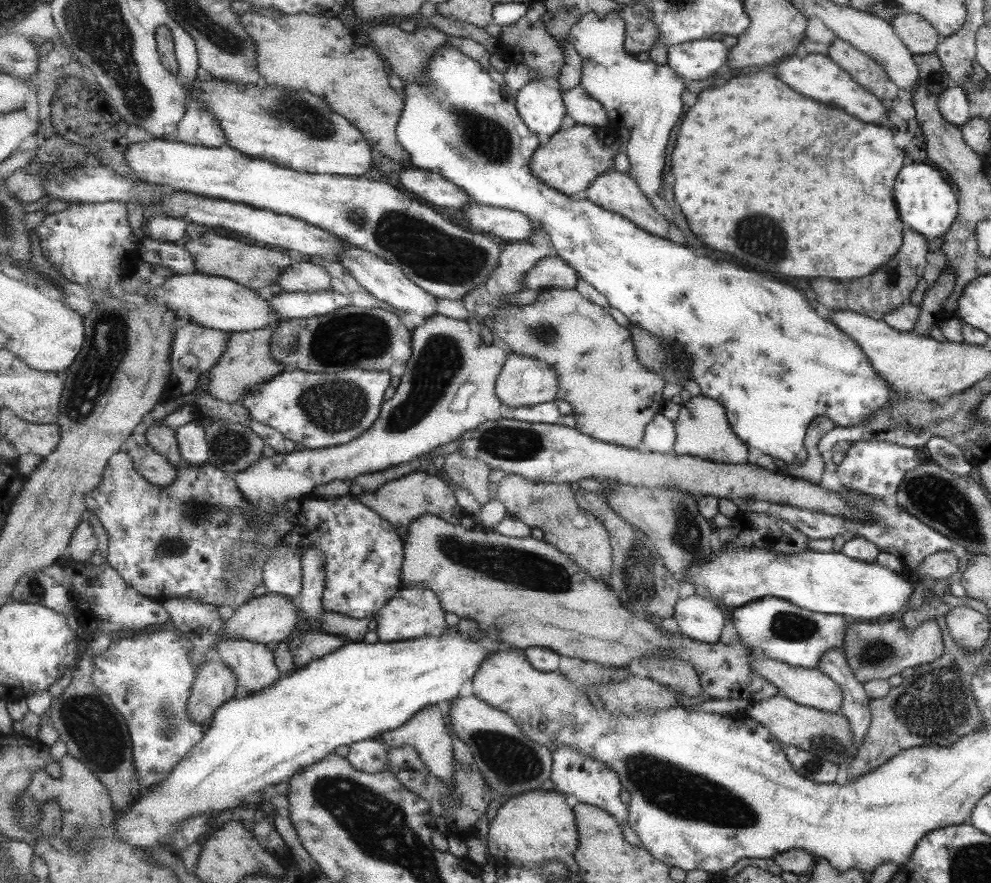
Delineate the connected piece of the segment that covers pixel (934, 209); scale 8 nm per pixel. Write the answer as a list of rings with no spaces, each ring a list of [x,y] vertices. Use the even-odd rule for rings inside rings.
[[[913,163],[903,167],[899,180],[895,180],[895,200],[899,200],[899,216],[903,216],[903,222],[927,238],[939,237],[939,234],[947,232],[957,218],[958,200],[955,200],[955,194],[941,174],[927,164]]]

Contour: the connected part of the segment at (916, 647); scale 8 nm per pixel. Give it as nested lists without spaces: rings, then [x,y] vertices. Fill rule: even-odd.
[[[933,620],[921,623],[909,632],[901,628],[901,622],[877,622],[874,624],[851,624],[846,628],[842,648],[848,667],[859,682],[873,679],[887,679],[899,674],[903,668],[913,668],[931,662],[941,655],[943,645],[941,630]]]

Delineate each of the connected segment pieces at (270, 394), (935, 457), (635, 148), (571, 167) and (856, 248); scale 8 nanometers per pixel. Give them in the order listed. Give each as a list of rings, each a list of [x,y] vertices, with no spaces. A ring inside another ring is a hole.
[[[355,368],[338,373],[307,372],[299,369],[283,371],[273,380],[254,386],[244,398],[243,404],[251,411],[251,420],[272,426],[289,440],[301,442],[307,449],[329,448],[350,443],[374,426],[382,411],[383,396],[391,382],[391,374],[382,370]]]
[[[931,435],[924,446],[929,451],[929,458],[933,463],[938,464],[942,469],[947,469],[947,472],[967,475],[971,467],[975,465],[969,461],[958,445],[947,442],[942,436]]]
[[[615,12],[607,16],[597,16],[595,13],[586,14],[571,31],[570,42],[575,45],[579,54],[584,58],[583,79],[581,87],[585,88],[589,95],[603,104],[603,111],[608,120],[620,121],[625,130],[629,130],[629,140],[625,148],[629,160],[627,176],[632,177],[646,198],[655,200],[659,188],[661,188],[661,168],[663,168],[663,150],[669,140],[669,132],[675,126],[675,122],[681,116],[681,98],[683,82],[674,69],[666,64],[655,64],[649,61],[639,61],[633,54],[626,51],[624,41],[626,40],[625,24],[617,17]]]
[[[575,125],[554,134],[545,146],[541,146],[530,162],[530,169],[551,188],[557,188],[567,196],[575,196],[577,192],[589,190],[590,184],[603,172],[613,170],[613,158],[615,152],[619,152],[619,143],[613,128],[601,130],[600,127]]]
[[[749,72],[745,76],[731,78],[725,82],[723,88],[713,88],[713,90],[703,90],[697,98],[697,104],[691,106],[687,112],[683,124],[681,124],[681,134],[677,134],[675,148],[671,154],[671,174],[675,176],[675,202],[679,210],[683,212],[693,236],[701,240],[703,244],[719,250],[733,254],[737,260],[747,264],[755,272],[777,272],[777,274],[787,274],[793,278],[833,278],[833,280],[849,280],[849,278],[859,278],[869,272],[883,268],[889,258],[898,252],[901,246],[899,240],[899,230],[903,230],[901,220],[895,210],[895,202],[891,196],[891,186],[893,180],[901,168],[903,152],[893,146],[891,142],[891,132],[885,128],[877,128],[873,124],[863,124],[843,110],[827,108],[823,104],[813,102],[811,98],[805,98],[791,88],[787,88],[783,82],[773,78],[767,72]],[[853,152],[853,174],[849,168],[843,164],[845,156]]]

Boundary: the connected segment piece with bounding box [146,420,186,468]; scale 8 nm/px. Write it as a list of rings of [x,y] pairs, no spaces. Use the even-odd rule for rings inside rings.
[[[156,420],[156,423],[146,433],[146,438],[148,444],[158,453],[166,456],[171,464],[178,468],[186,465],[175,428],[164,424],[162,420]]]

